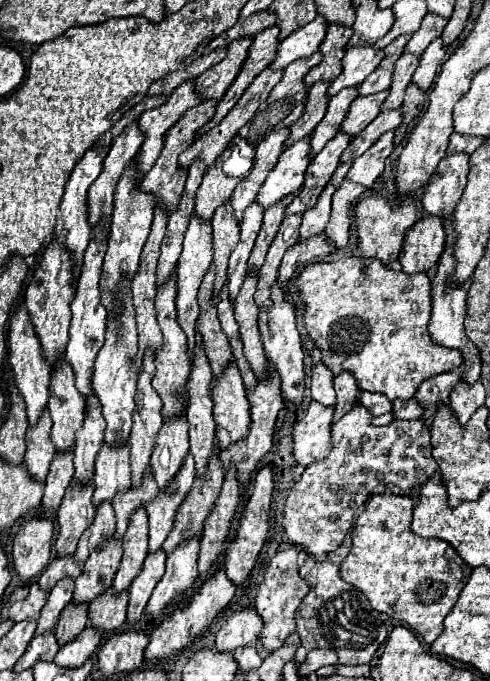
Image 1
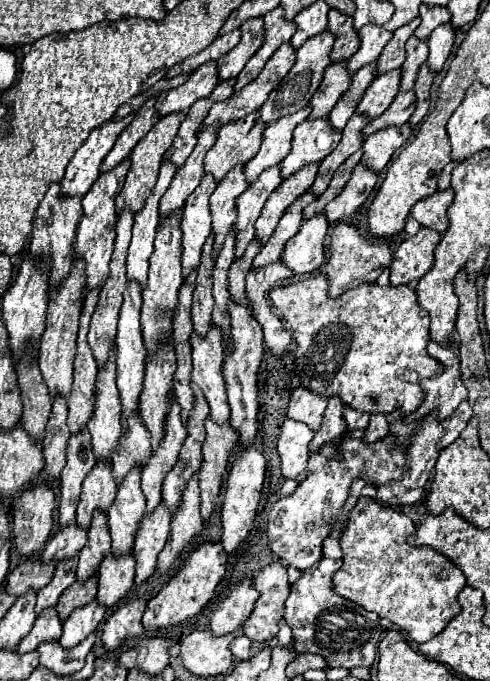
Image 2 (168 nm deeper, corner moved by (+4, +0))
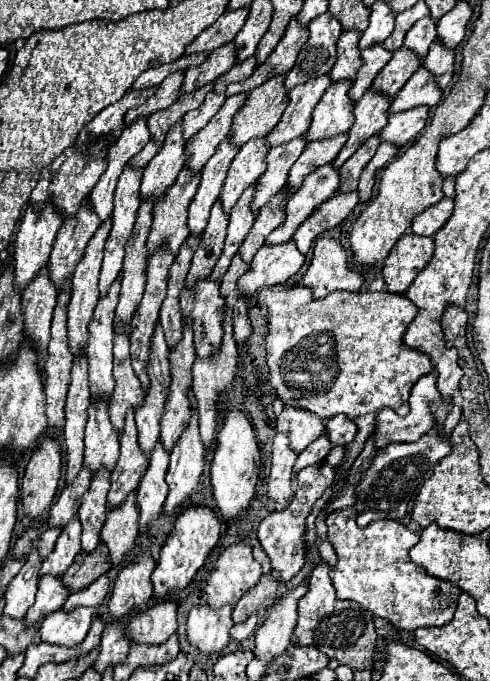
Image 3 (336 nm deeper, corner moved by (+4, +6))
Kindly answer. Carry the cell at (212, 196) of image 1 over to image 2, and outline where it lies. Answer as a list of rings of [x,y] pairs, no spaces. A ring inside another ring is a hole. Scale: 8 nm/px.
[[[259,109],[231,121],[219,129],[217,143],[205,155],[205,171],[211,171],[217,181],[239,163],[247,163],[261,147],[265,123],[259,121]]]

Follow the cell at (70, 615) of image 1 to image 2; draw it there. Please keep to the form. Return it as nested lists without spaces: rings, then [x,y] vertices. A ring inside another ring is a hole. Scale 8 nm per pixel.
[[[97,575],[89,577],[87,581],[75,581],[71,587],[67,587],[67,591],[63,591],[63,595],[59,597],[59,603],[55,605],[59,611],[61,621],[67,619],[67,615],[71,615],[73,609],[89,603],[91,599],[95,599],[97,595]]]

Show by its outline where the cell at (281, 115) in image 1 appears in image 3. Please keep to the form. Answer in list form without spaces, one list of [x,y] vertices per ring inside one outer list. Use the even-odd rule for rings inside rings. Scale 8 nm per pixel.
[[[323,13],[309,23],[309,39],[285,77],[287,91],[291,91],[295,85],[301,85],[303,81],[311,81],[311,77],[327,75],[331,71],[337,57],[335,45],[341,33],[341,23],[329,13]]]

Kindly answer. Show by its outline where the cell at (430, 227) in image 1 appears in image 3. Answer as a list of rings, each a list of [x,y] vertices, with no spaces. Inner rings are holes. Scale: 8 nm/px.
[[[405,233],[385,259],[383,279],[387,283],[387,291],[405,293],[417,273],[421,273],[421,269],[429,263],[433,249],[435,243],[431,237]]]

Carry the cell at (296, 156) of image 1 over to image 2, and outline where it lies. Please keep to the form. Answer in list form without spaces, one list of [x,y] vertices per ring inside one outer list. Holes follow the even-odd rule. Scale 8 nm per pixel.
[[[307,117],[293,133],[293,147],[281,161],[281,177],[287,179],[293,171],[299,171],[299,167],[323,161],[339,141],[341,131],[337,131],[327,117]]]

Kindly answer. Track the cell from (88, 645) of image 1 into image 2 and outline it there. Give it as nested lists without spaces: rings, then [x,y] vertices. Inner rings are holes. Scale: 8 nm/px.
[[[93,599],[91,603],[83,605],[79,609],[73,609],[73,613],[63,623],[63,635],[59,639],[59,641],[63,641],[63,647],[73,647],[81,639],[85,639],[91,631],[95,631],[97,625],[103,621],[105,611],[107,609],[103,605],[99,605],[97,599]]]

